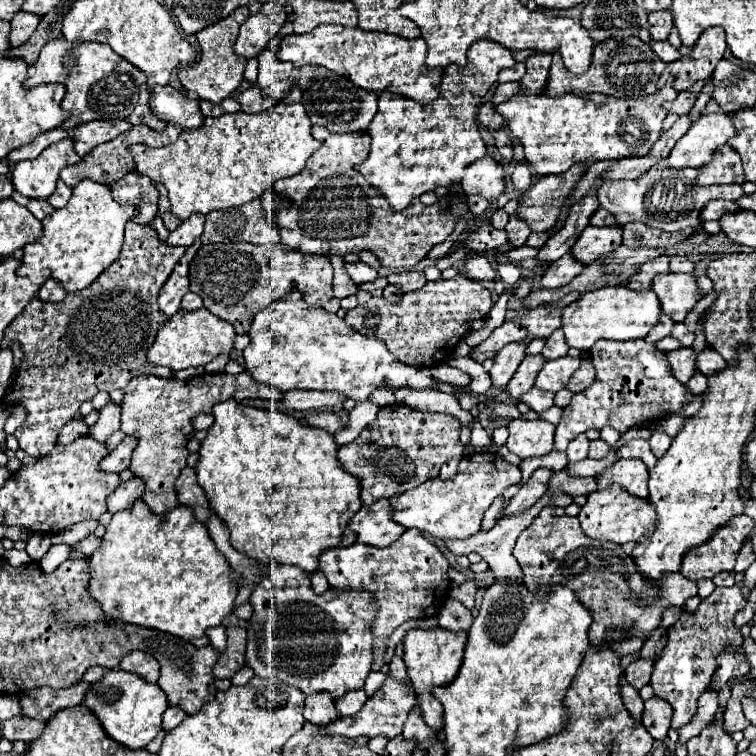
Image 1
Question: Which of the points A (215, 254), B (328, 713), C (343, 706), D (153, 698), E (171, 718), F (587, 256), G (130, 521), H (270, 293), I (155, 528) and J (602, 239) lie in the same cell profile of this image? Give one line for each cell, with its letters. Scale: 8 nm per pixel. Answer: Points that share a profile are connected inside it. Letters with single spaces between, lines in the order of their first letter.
A H
B
C
D
E
F J
G I

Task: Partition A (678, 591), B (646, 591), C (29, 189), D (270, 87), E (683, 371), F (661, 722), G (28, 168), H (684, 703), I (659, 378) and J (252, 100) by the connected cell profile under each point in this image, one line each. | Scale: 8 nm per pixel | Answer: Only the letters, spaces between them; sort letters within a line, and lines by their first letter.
A B
C G
D
E
F
H
I
J

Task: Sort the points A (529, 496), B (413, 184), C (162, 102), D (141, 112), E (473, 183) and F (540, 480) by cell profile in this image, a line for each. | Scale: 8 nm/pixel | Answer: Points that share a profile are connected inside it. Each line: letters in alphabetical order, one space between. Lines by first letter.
A F
B
C
D
E

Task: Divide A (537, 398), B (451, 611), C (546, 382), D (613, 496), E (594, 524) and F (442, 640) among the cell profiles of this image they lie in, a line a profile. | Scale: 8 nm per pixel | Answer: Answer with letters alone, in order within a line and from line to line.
A
B
C
D E
F

